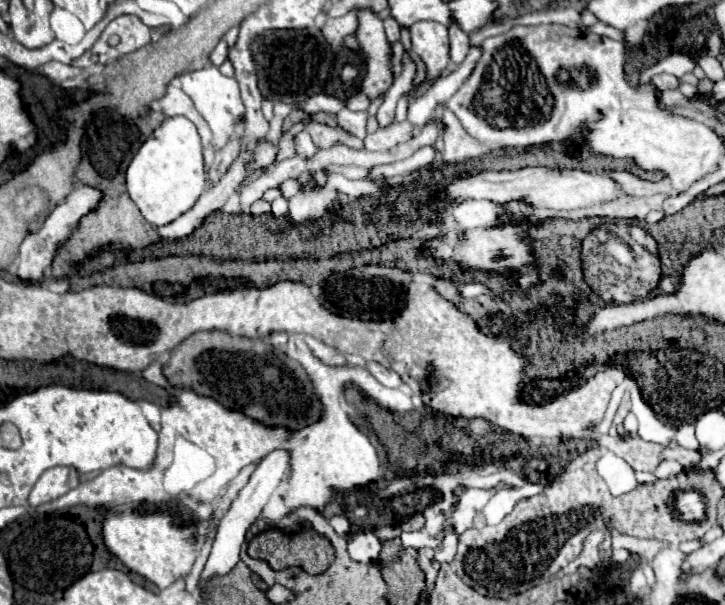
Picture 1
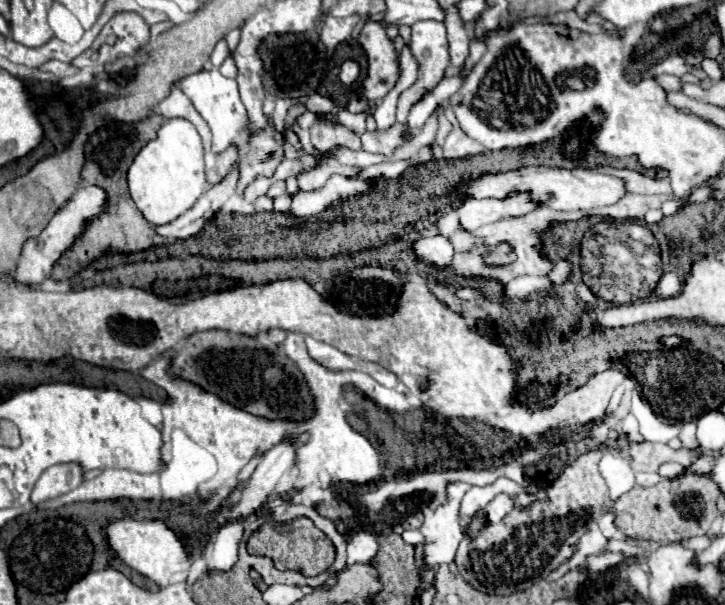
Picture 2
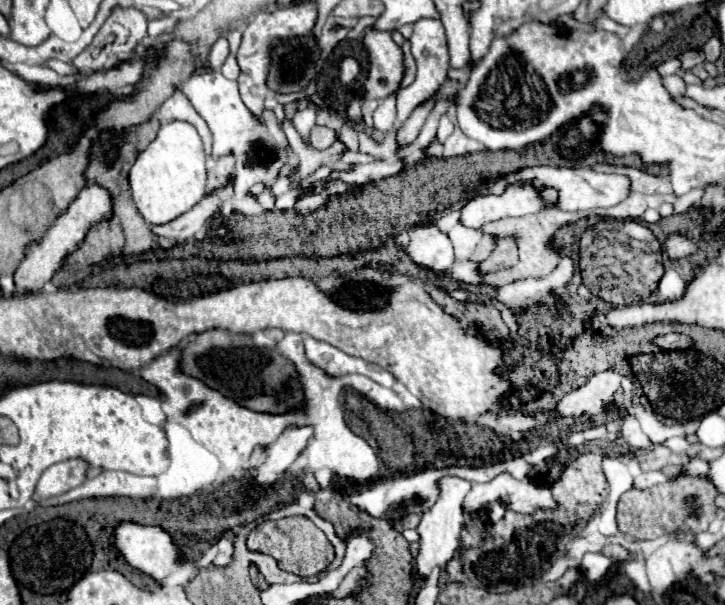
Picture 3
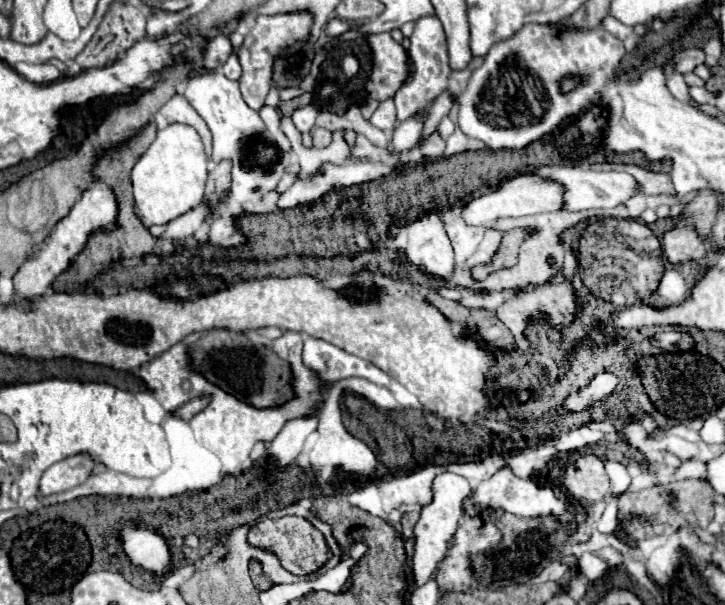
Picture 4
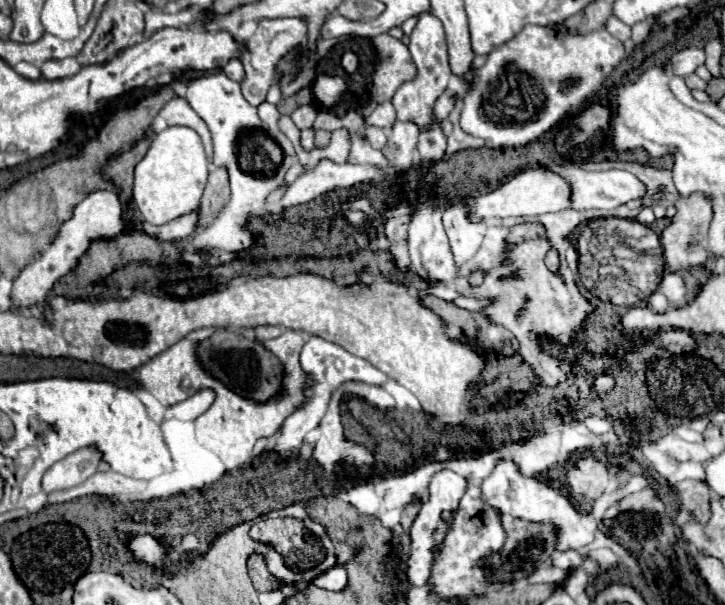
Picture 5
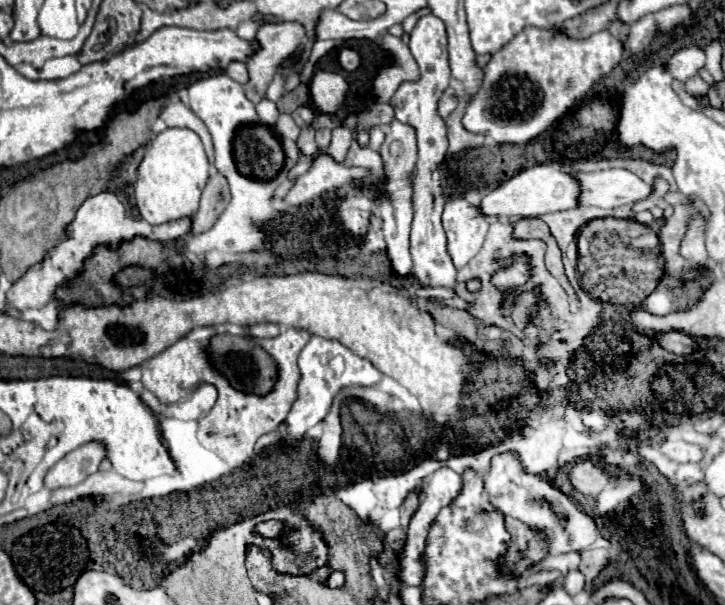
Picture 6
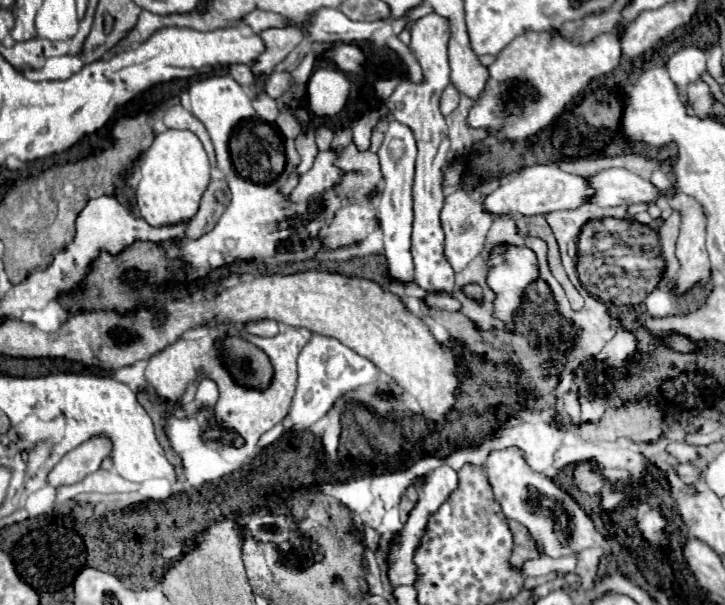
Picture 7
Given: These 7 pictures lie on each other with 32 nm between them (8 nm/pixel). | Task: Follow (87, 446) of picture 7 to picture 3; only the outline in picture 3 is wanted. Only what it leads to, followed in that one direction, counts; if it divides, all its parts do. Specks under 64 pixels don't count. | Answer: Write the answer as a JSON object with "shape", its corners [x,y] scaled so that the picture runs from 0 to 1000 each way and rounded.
{"shape":[[[91,760],[69,770],[52,793],[47,810],[47,826],[63,826],[80,817],[88,817],[105,803],[110,803],[119,793],[121,770],[113,760]]]}

